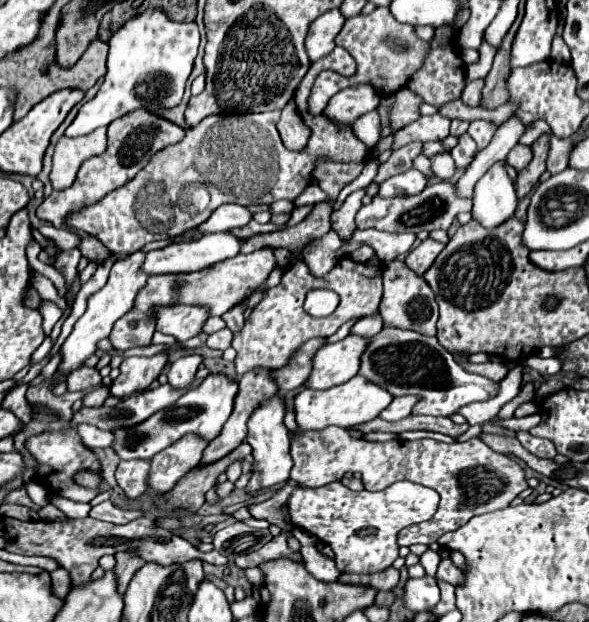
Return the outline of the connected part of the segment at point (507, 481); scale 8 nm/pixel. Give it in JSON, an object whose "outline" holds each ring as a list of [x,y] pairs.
{"outline":[[[328,427],[324,431],[300,431],[292,439],[290,455],[294,459],[290,477],[302,487],[322,487],[326,483],[340,481],[346,473],[360,473],[366,491],[382,491],[402,479],[434,489],[440,495],[440,507],[428,523],[410,525],[400,531],[398,545],[406,547],[414,543],[432,545],[444,533],[466,525],[474,515],[508,507],[520,491],[529,487],[524,479],[524,471],[516,461],[492,451],[478,437],[452,445],[434,439],[396,439],[386,443],[370,443],[362,437],[350,435],[346,429]]]}

